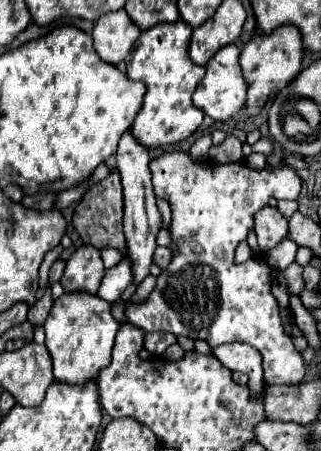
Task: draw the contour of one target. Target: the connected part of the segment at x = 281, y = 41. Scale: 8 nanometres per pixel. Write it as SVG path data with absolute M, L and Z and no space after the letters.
M279 26L275 28L271 34L257 34L253 36L245 48L241 50L241 68L245 74L245 80L249 84L249 92L247 92L247 114L255 116L259 114L259 110L263 108L263 104L275 96L281 88L285 88L301 70L301 62L303 62L303 40L301 40L301 32L297 30L297 26Z

